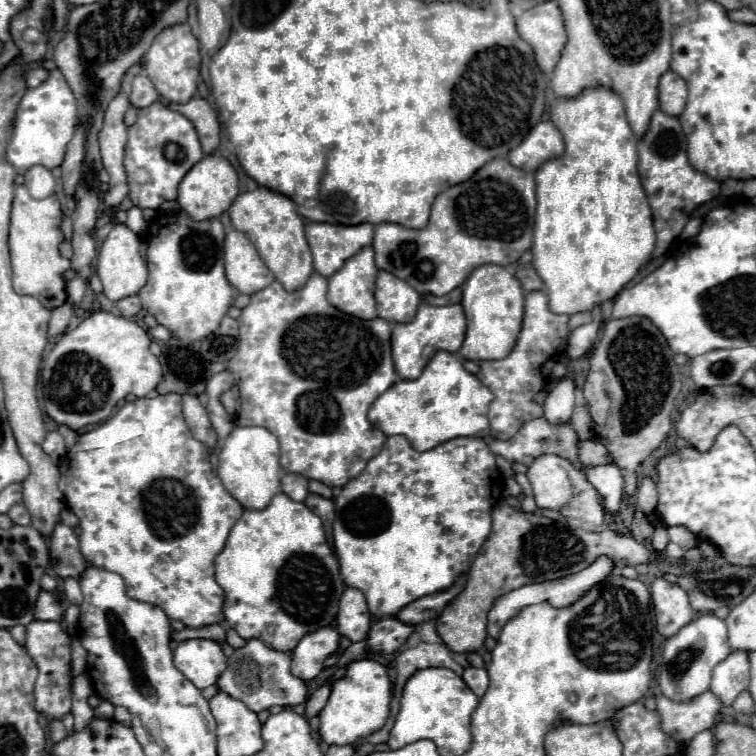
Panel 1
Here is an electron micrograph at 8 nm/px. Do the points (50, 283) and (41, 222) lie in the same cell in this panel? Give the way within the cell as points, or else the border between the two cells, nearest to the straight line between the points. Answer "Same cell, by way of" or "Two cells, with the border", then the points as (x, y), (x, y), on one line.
Same cell, by way of (46, 253)

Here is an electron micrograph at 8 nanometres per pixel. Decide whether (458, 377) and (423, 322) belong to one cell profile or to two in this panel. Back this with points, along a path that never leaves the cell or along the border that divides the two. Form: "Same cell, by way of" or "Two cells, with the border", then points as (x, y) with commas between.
Two cells, with the border (399, 378), (405, 380), (419, 378), (429, 360), (439, 350), (458, 353)

